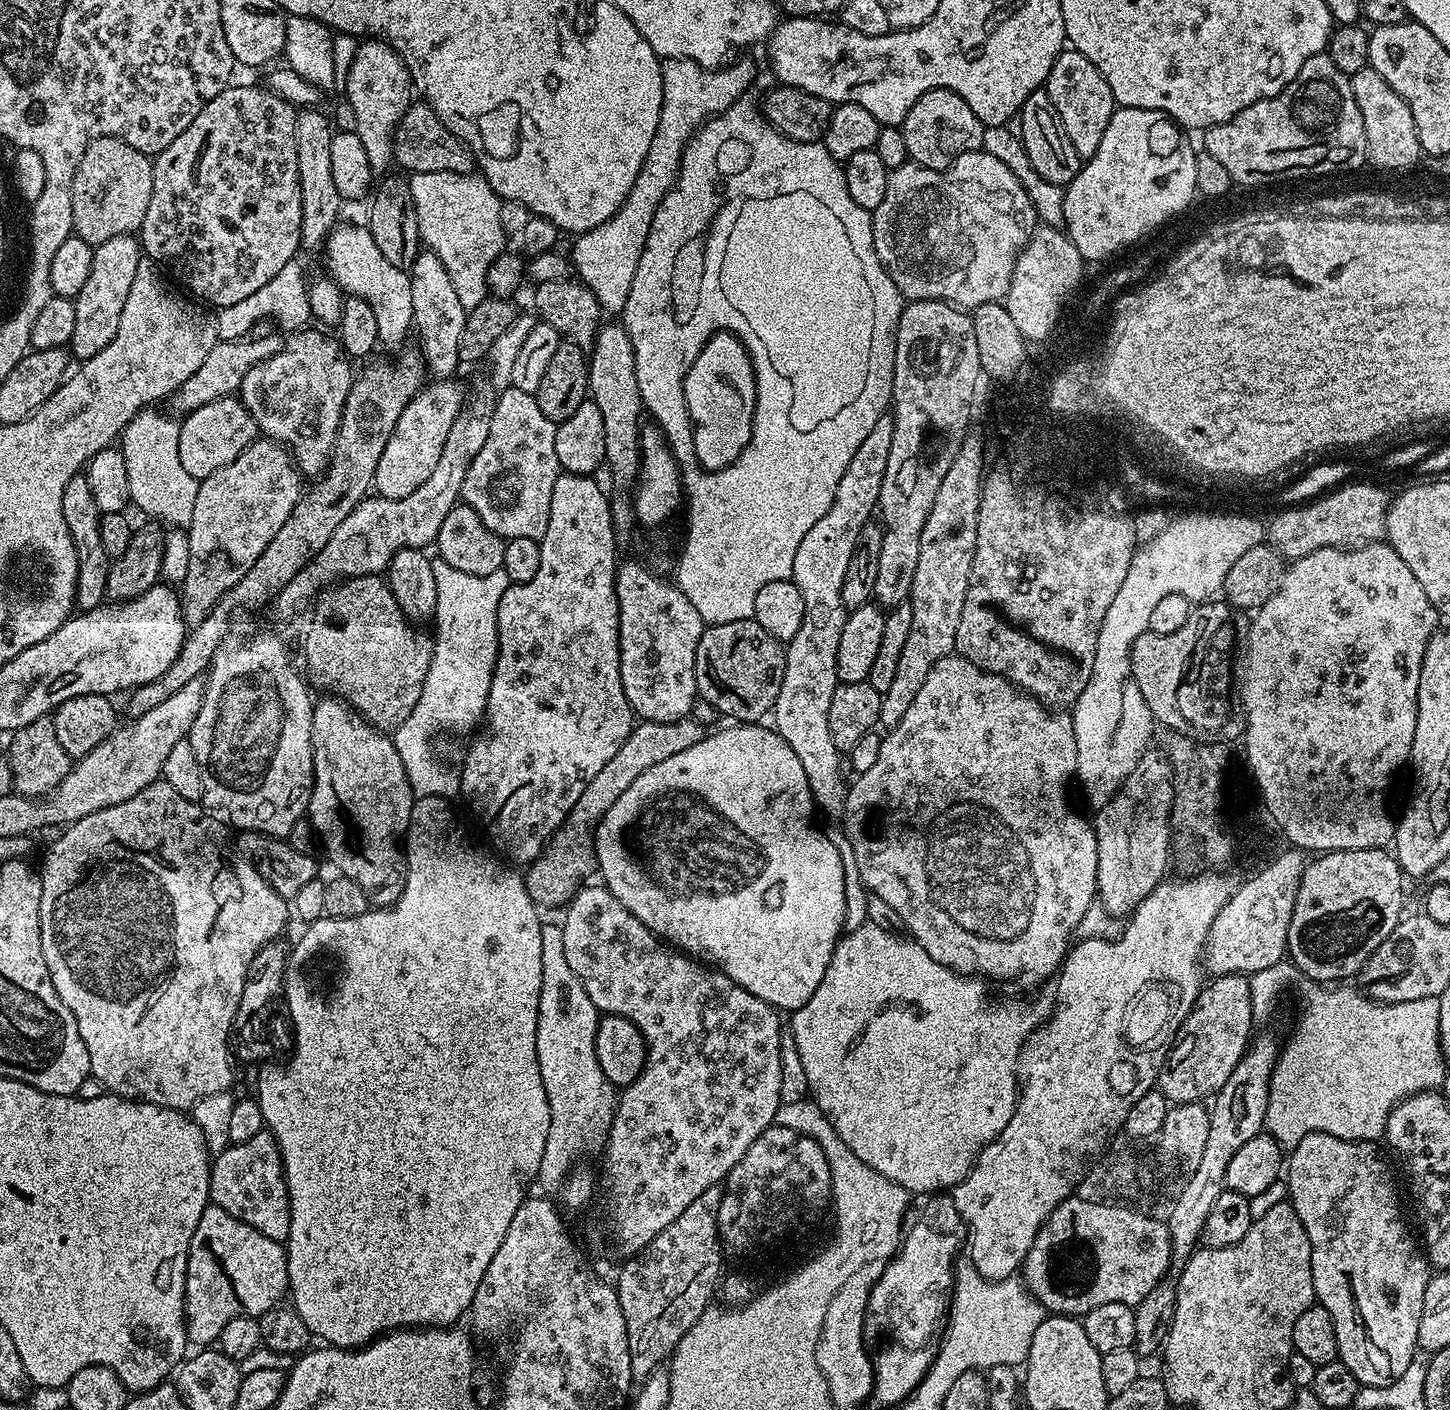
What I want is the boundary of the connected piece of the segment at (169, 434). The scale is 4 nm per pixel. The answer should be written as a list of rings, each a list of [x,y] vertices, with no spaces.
[[[156,410],[137,412],[118,440],[126,462],[128,499],[146,515],[172,524],[168,526],[186,526],[190,518],[194,518],[194,498],[198,498],[200,481],[186,474],[186,466],[182,466],[182,458],[178,458],[179,423],[171,415],[152,411]]]

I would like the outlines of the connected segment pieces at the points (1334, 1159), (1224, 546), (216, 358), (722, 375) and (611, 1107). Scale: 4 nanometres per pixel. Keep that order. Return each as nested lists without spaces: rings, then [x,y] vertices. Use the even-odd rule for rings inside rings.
[[[1307,1132],[1306,1135],[1301,1137],[1300,1140],[1297,1140],[1295,1144],[1291,1145],[1290,1152],[1292,1152],[1292,1157],[1287,1157],[1286,1160],[1286,1183],[1288,1186],[1288,1195],[1287,1199],[1290,1201],[1292,1208],[1298,1214],[1298,1218],[1302,1222],[1302,1226],[1306,1230],[1306,1234],[1310,1238],[1310,1246],[1312,1247],[1312,1289],[1316,1292],[1316,1300],[1318,1301],[1319,1307],[1322,1307],[1327,1310],[1332,1319],[1332,1325],[1336,1331],[1336,1350],[1338,1353],[1339,1363],[1345,1364],[1346,1367],[1352,1371],[1357,1380],[1360,1381],[1361,1385],[1370,1387],[1370,1388],[1381,1388],[1387,1384],[1392,1383],[1393,1380],[1402,1378],[1402,1374],[1406,1374],[1406,1366],[1410,1366],[1412,1360],[1417,1359],[1418,1356],[1418,1345],[1420,1343],[1420,1315],[1424,1313],[1426,1307],[1426,1289],[1428,1287],[1428,1281],[1430,1279],[1430,1265],[1422,1255],[1421,1249],[1418,1247],[1417,1241],[1414,1239],[1412,1241],[1412,1236],[1408,1233],[1408,1224],[1404,1221],[1404,1216],[1400,1213],[1400,1200],[1396,1197],[1396,1188],[1392,1185],[1392,1176],[1388,1173],[1388,1168],[1384,1165],[1384,1160],[1375,1152],[1373,1145],[1368,1142],[1353,1142],[1351,1140],[1343,1140],[1337,1136],[1331,1136],[1325,1132]]]
[[[1193,516],[1164,525],[1167,531],[1160,535],[1160,539],[1151,547],[1143,547],[1143,555],[1133,556],[1130,570],[1126,570],[1126,579],[1118,594],[1114,594],[1106,618],[1102,618],[1090,682],[1074,701],[1073,708],[1076,709],[1070,712],[1074,738],[1078,742],[1078,784],[1080,780],[1085,794],[1096,806],[1106,803],[1123,788],[1128,775],[1140,767],[1149,751],[1148,739],[1154,727],[1152,711],[1146,706],[1142,690],[1138,690],[1138,682],[1134,682],[1128,669],[1128,655],[1134,646],[1134,638],[1148,631],[1150,610],[1170,594],[1199,602],[1219,593],[1226,582],[1226,574],[1230,574],[1230,566],[1234,566],[1246,550],[1261,543],[1260,527],[1248,519]]]
[[[260,336],[257,340],[252,339],[241,338],[217,342],[210,350],[210,354],[206,354],[206,359],[203,360],[202,366],[198,366],[195,374],[186,378],[186,382],[182,382],[182,386],[178,386],[178,390],[172,393],[170,403],[172,403],[173,410],[171,409],[171,411],[177,417],[183,418],[189,412],[198,410],[198,406],[206,406],[206,402],[214,402],[223,396],[239,393],[246,374],[250,374],[250,370],[258,362],[270,358],[278,347],[278,340],[272,336]]]
[[[706,336],[694,358],[686,368],[682,368],[680,396],[686,412],[688,432],[692,440],[694,462],[700,472],[720,472],[730,464],[742,444],[746,442],[746,432],[750,428],[752,410],[752,382],[750,368],[740,352],[740,346],[728,336]],[[726,344],[726,346],[722,346]],[[710,462],[709,464],[704,464]]]
[[[545,923],[542,927],[542,994],[538,1002],[538,1030],[536,1031],[536,1053],[538,1054],[538,1066],[542,1070],[542,1082],[546,1086],[546,1094],[550,1102],[550,1110],[552,1117],[550,1118],[550,1134],[546,1138],[546,1150],[542,1150],[542,1162],[540,1163],[540,1171],[538,1180],[541,1180],[548,1188],[559,1189],[565,1183],[566,1177],[573,1171],[572,1159],[595,1138],[596,1135],[607,1133],[609,1126],[612,1125],[612,1117],[616,1115],[616,1102],[618,1092],[611,1083],[606,1074],[603,1073],[602,1066],[599,1065],[598,1054],[596,1053],[596,1036],[600,1026],[601,1013],[596,1011],[594,1002],[590,1002],[590,994],[586,994],[586,990],[582,986],[582,982],[578,982],[578,974],[574,974],[574,970],[570,970],[570,965],[566,962],[566,950],[562,943],[562,927],[559,923]]]

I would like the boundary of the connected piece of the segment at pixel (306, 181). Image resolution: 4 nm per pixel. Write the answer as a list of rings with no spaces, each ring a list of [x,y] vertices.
[[[300,110],[294,122],[294,138],[298,146],[298,172],[302,190],[302,230],[300,243],[305,249],[319,249],[336,226],[342,205],[338,186],[334,186],[334,174],[330,174],[330,142],[334,135],[334,124],[327,115],[318,110]]]

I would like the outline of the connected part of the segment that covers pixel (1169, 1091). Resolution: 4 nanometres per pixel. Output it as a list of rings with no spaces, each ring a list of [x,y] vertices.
[[[1232,973],[1215,977],[1210,982],[1201,989],[1190,1014],[1181,1024],[1156,1083],[1169,1103],[1175,1105],[1197,1103],[1205,1099],[1204,1096],[1219,1092],[1251,1041],[1252,1019],[1256,1013],[1252,1006],[1249,977]]]

